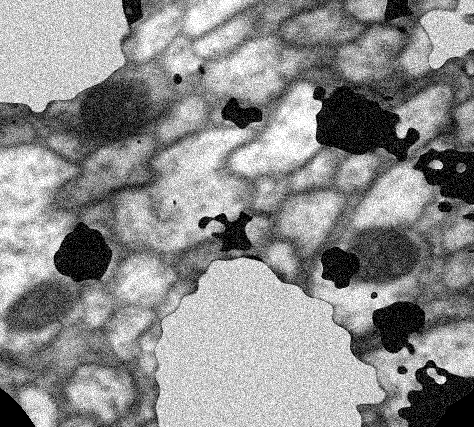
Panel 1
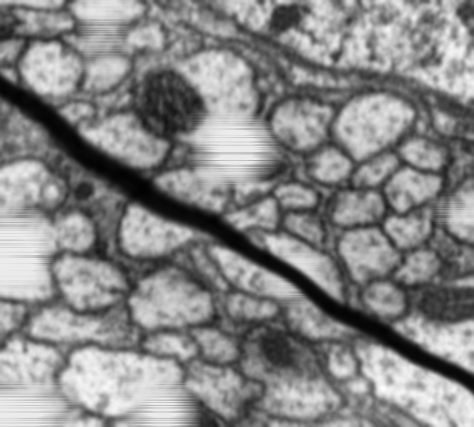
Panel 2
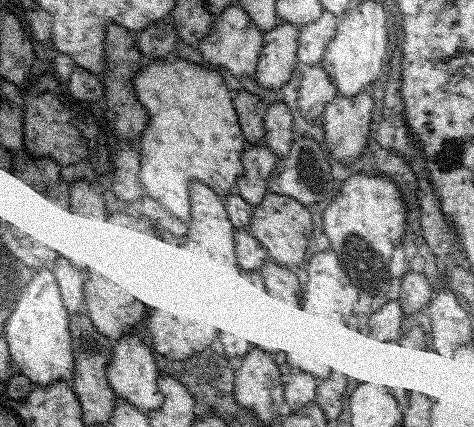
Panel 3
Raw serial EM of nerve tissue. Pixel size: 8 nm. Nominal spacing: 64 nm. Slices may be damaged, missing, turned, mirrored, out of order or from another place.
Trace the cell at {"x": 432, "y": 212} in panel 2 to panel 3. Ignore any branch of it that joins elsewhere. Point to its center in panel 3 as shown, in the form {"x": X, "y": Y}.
{"x": 259, "y": 0}

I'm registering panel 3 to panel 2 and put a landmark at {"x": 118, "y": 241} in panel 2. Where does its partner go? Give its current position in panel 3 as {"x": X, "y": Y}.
{"x": 171, "y": 364}

